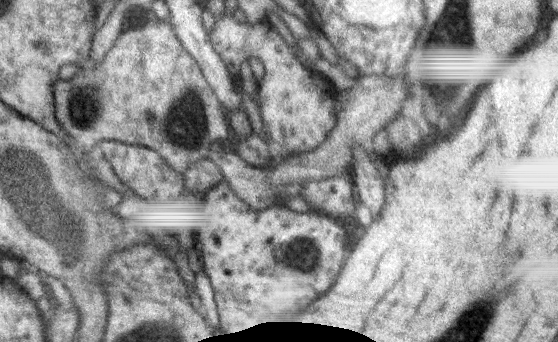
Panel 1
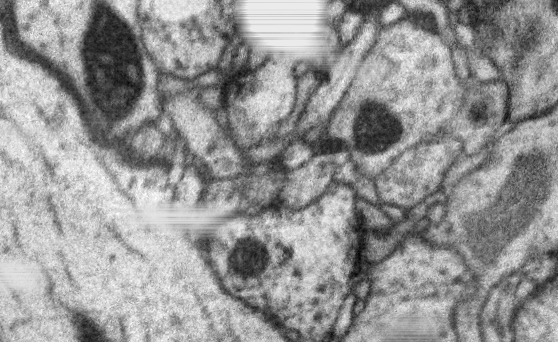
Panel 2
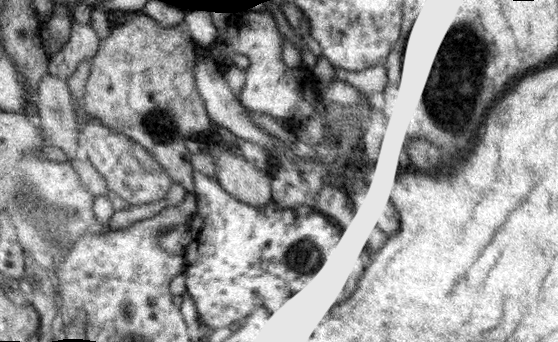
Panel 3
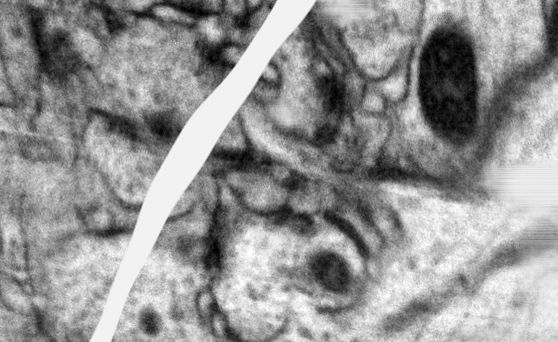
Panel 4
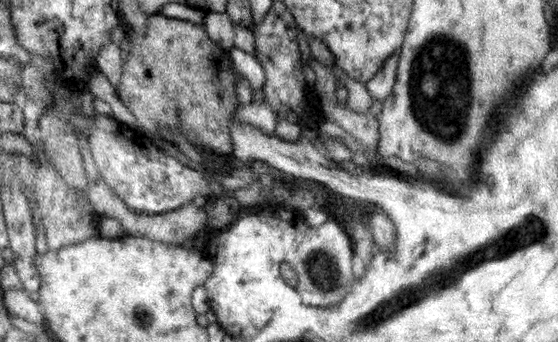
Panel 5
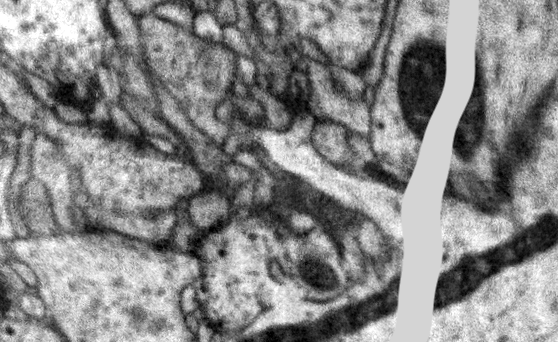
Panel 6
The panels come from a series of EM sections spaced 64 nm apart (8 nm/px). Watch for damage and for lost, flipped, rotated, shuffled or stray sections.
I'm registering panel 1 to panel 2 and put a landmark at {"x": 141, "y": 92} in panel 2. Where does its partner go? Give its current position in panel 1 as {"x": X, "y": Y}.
{"x": 416, "y": 92}

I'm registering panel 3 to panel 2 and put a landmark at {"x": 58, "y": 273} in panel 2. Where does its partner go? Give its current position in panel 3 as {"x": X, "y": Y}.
{"x": 516, "y": 280}

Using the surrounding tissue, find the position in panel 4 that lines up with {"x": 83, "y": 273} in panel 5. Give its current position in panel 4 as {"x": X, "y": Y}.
{"x": 75, "y": 266}

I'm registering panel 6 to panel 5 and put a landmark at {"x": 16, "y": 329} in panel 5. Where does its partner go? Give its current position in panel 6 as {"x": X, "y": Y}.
{"x": 16, "y": 323}

